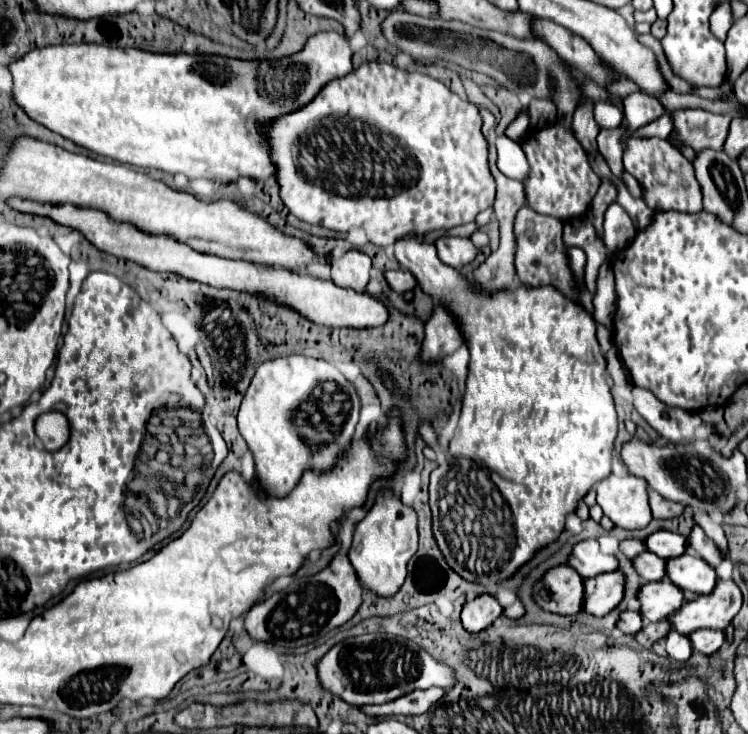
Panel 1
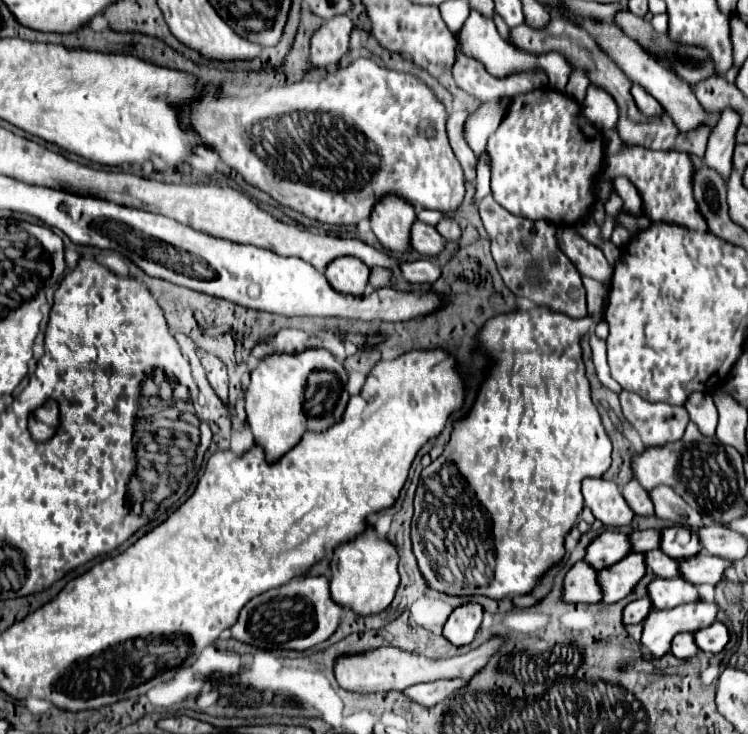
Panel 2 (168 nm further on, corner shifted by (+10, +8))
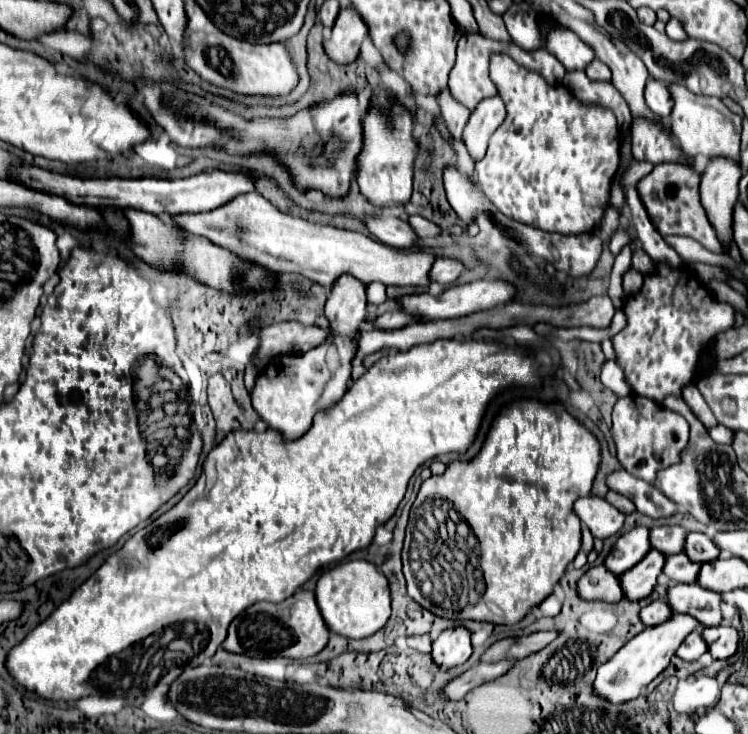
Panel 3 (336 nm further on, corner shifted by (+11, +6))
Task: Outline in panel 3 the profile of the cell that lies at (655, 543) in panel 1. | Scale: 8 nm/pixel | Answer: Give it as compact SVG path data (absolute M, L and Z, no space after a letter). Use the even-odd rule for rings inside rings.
M689 533L687 543L685 543L685 555L695 563L705 563L705 561L717 559L719 549L717 549L717 545L713 545L713 541L707 535Z

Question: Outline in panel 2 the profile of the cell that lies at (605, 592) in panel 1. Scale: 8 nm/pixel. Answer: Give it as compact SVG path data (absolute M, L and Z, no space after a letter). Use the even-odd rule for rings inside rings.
M630 553L626 559L598 571L598 581L604 593L604 603L616 603L634 591L646 575L644 553Z

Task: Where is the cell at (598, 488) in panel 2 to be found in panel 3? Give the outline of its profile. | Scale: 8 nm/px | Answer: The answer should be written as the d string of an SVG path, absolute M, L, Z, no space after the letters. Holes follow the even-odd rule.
M587 495L575 501L575 513L579 515L581 523L591 529L593 537L605 539L621 531L625 515L619 513L617 507L607 503L603 497Z

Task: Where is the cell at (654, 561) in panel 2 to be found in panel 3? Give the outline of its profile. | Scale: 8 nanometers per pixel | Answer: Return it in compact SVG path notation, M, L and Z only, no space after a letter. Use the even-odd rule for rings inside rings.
M677 553L677 555L669 555L665 559L665 567L663 573L673 581L673 583L693 583L697 577L697 569L701 565L699 563L691 563L689 557L685 557L685 553Z

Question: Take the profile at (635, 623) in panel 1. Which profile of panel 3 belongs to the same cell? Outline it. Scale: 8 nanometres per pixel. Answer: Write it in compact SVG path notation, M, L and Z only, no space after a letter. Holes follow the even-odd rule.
M651 601L639 611L639 619L643 625L657 625L661 621L667 621L669 615L671 611L669 605L665 605L665 601Z

